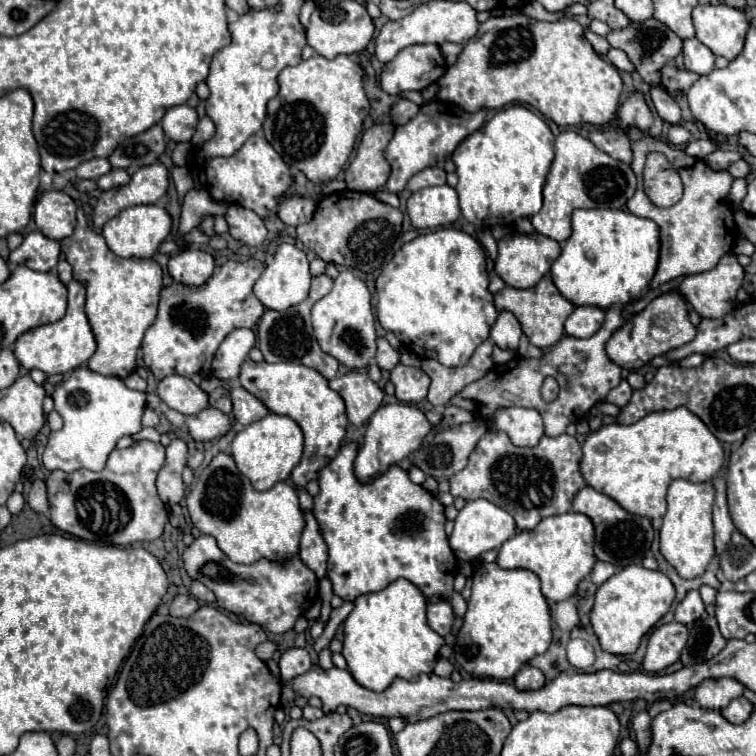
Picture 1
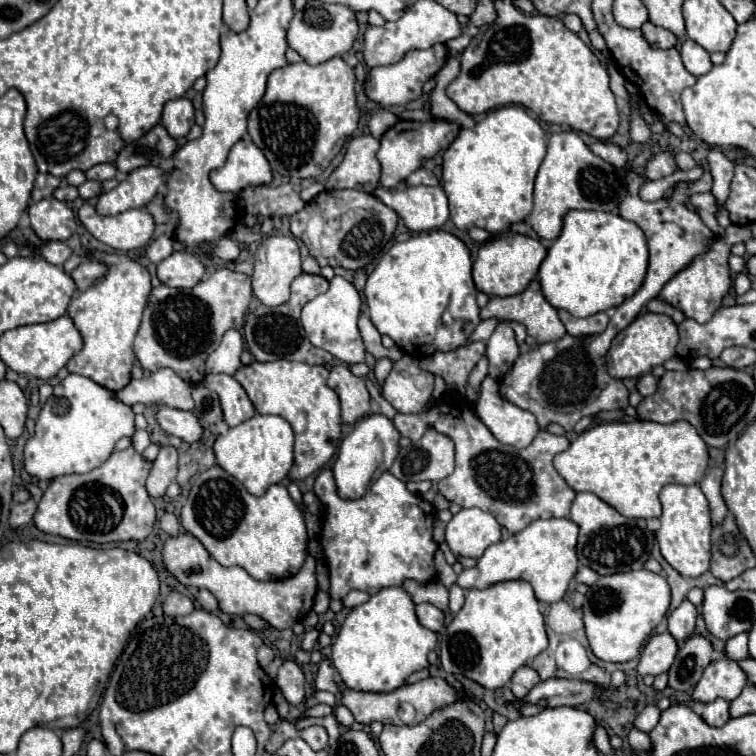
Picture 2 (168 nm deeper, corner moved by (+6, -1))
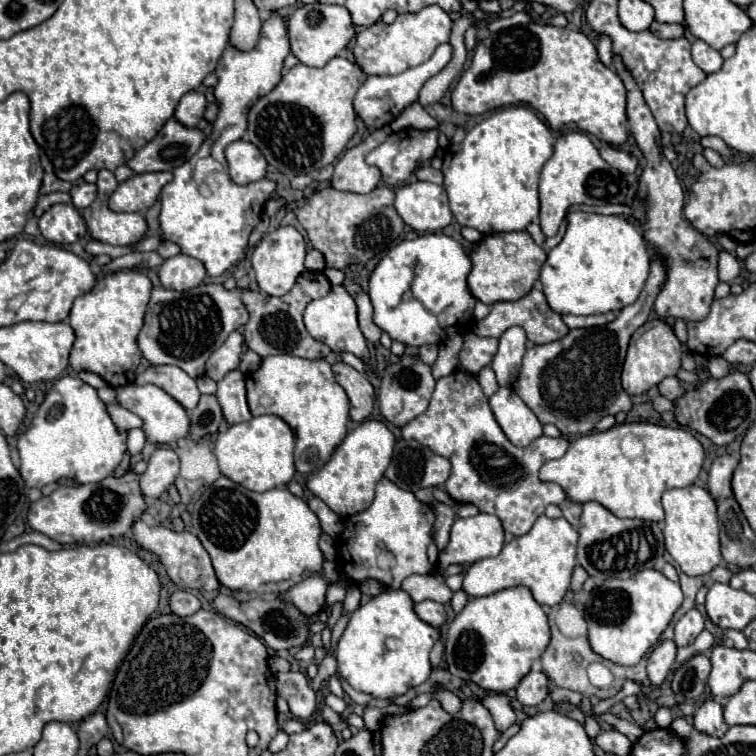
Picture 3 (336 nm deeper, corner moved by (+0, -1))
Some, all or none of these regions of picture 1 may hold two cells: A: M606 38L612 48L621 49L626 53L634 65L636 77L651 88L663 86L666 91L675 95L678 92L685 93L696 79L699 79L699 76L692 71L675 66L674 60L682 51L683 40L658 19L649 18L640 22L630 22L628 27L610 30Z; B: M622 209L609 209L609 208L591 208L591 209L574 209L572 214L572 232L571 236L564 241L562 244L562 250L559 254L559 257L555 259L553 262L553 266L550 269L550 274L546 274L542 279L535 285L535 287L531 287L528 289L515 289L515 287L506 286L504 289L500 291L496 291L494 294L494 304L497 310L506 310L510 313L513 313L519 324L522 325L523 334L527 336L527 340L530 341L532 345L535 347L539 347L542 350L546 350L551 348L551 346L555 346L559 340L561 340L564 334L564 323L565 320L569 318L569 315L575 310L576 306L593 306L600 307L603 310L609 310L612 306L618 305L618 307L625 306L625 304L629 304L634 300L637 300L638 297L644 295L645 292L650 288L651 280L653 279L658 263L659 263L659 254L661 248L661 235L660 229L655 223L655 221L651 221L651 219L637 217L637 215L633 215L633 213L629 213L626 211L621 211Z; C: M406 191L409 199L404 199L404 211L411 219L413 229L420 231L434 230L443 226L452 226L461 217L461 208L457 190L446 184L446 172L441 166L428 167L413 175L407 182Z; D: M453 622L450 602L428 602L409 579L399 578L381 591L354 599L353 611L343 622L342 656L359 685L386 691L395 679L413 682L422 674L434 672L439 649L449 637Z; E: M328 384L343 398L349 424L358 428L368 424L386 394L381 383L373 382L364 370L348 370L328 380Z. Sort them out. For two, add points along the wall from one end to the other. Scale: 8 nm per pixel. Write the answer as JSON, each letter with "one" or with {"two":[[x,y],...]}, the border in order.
{"A":{"two":[[673,62],[668,63],[660,71],[662,85]]},"B":{"two":[[550,274],[550,279],[558,290],[575,306]]},"C":{"two":[[445,184],[426,186],[409,193]]},"D":{"two":[[428,602],[425,610],[427,623],[445,639]]},"E":"one"}

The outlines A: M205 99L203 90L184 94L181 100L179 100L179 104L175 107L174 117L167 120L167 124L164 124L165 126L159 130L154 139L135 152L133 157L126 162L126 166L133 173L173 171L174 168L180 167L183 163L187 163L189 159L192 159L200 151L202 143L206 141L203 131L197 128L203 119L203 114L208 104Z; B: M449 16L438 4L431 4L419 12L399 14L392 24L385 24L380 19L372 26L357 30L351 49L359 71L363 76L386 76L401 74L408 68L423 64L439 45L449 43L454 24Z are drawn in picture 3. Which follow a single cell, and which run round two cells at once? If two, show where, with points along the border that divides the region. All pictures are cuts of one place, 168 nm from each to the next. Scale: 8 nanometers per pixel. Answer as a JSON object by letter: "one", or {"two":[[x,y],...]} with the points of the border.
{"A":{"two":[[173,117],[185,127],[196,127]]},"B":"one"}

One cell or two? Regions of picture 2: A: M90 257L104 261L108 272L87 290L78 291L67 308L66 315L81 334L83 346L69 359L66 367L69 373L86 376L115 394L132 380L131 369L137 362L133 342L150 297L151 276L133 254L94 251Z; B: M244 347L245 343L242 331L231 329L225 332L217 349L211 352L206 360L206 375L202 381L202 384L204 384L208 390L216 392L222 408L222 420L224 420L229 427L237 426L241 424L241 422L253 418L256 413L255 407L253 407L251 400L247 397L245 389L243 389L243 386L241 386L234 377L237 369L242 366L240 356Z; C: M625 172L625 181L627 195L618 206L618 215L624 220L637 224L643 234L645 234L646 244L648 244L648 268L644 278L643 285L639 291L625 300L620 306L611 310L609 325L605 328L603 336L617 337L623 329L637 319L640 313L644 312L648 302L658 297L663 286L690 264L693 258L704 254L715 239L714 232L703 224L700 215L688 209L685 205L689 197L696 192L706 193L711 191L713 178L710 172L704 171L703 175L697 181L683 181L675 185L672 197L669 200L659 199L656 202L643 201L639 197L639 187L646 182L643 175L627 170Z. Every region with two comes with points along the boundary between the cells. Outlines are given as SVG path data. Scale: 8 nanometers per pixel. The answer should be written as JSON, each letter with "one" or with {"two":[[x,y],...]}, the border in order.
{"A":"one","B":{"two":[[206,373],[221,372],[233,375]]},"C":"one"}

